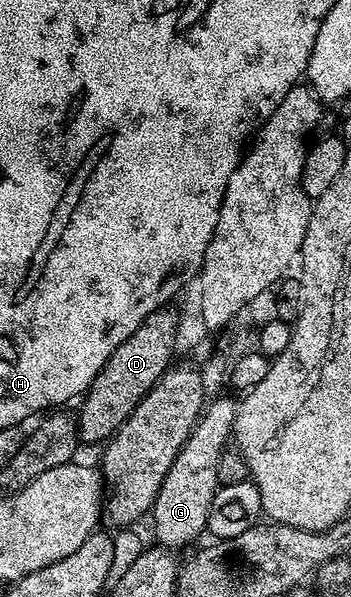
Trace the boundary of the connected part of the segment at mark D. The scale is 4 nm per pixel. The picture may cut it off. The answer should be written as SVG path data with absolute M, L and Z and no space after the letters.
M160 308L155 310L138 326L137 331L132 336L122 342L114 350L113 356L102 366L101 372L97 374L91 386L82 399L82 406L77 411L78 419L78 437L82 443L99 442L102 443L110 439L112 434L118 430L120 424L132 414L133 408L141 401L152 387L156 380L170 369L174 361L173 354L176 353L176 324L177 314L169 308Z

